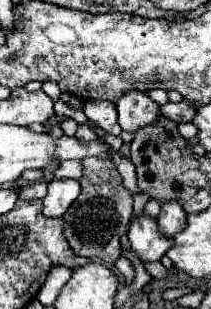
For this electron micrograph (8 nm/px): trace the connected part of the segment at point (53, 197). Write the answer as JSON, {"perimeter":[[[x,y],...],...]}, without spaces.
{"perimeter":[[[63,178],[63,180],[51,180],[49,182],[49,192],[43,200],[43,214],[47,218],[61,218],[67,208],[75,202],[75,198],[79,196],[81,188],[77,180],[71,178]]]}

